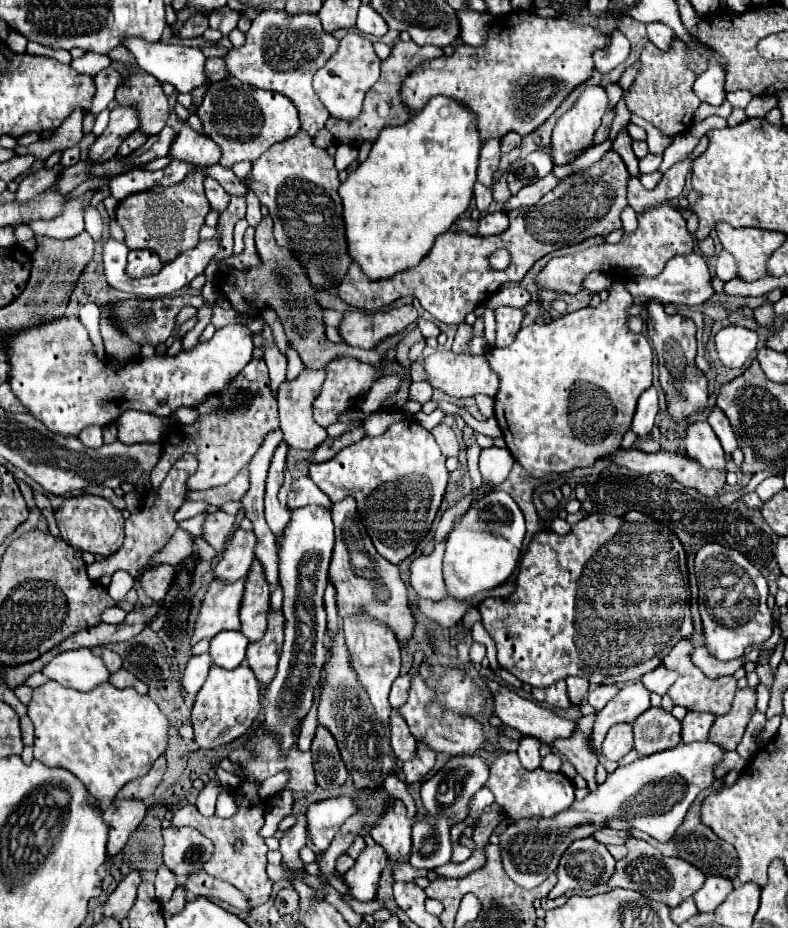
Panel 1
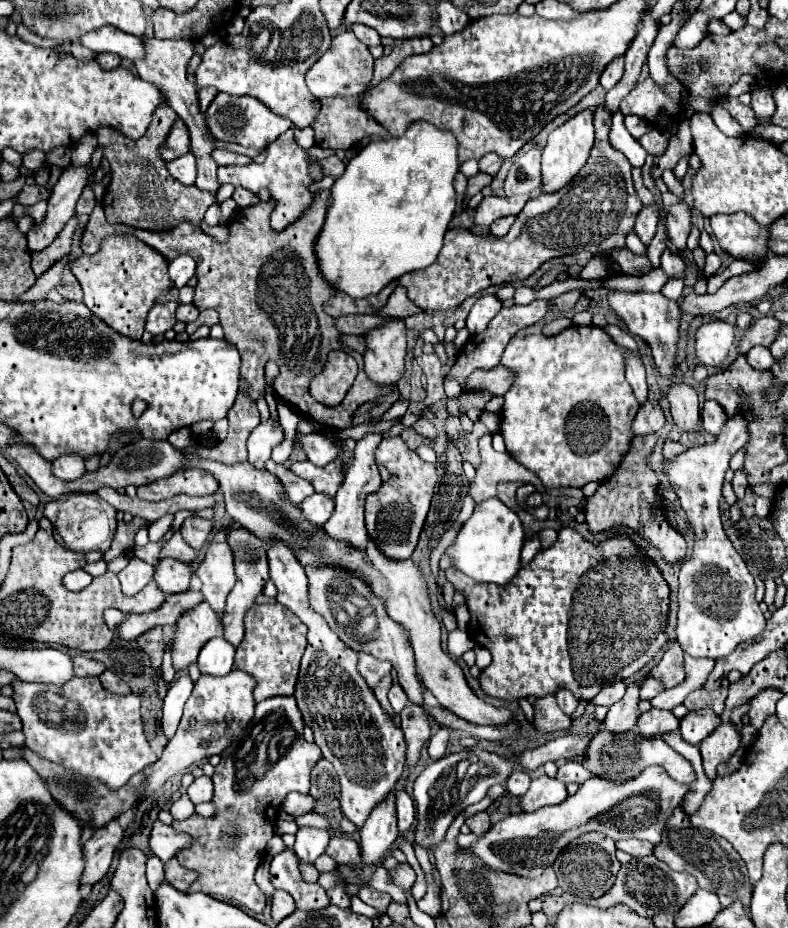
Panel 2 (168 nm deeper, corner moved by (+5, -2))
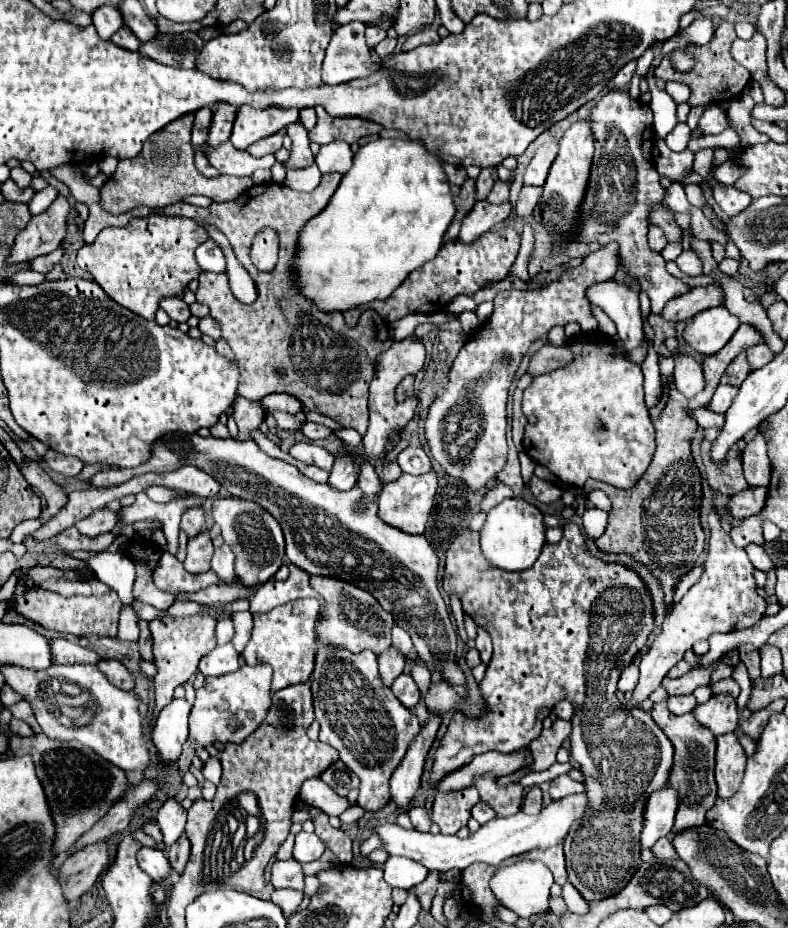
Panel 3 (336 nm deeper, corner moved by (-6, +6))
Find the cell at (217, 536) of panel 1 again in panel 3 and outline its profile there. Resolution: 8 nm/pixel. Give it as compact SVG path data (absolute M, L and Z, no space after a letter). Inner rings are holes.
M201 507L187 509L181 517L181 531L187 533L187 537L195 537L199 531L203 531L205 525L205 513Z

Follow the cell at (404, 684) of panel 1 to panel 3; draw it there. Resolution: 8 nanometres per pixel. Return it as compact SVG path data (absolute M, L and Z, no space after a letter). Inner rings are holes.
M399 675L393 685L391 685L391 691L395 693L395 697L409 709L413 709L419 699L421 699L421 693L419 693L419 687L415 685L413 677L411 675Z

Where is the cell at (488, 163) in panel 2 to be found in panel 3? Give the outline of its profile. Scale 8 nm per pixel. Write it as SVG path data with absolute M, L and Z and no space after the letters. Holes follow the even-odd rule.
M495 167L483 169L483 171L479 173L479 177L475 179L475 197L477 197L477 201L483 201L483 199L489 195L489 191L491 191L491 187L493 187L495 181L497 181L497 177L495 177Z

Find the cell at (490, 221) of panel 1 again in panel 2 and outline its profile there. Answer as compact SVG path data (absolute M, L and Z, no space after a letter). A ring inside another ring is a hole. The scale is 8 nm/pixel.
M510 215L510 217L504 217L504 219L496 219L496 221L490 225L490 235L494 235L494 237L506 235L506 233L510 231L510 227L512 227L512 221L514 221L512 215Z

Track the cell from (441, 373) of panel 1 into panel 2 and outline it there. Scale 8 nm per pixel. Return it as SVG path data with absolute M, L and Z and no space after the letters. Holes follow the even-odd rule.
M500 365L488 371L474 371L466 379L466 389L468 391L484 391L490 395L504 395L512 385L512 373L508 369L502 369Z

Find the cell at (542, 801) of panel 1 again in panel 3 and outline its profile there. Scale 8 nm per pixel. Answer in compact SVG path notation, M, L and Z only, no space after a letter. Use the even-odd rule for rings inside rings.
M561 775L561 777L557 777L557 779L551 781L549 793L551 793L553 799L563 799L563 797L573 795L573 793L585 793L585 785L569 779L567 775Z

